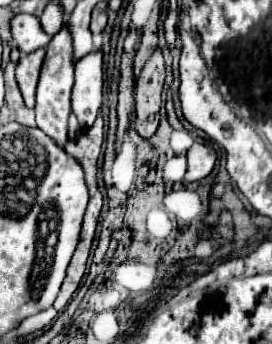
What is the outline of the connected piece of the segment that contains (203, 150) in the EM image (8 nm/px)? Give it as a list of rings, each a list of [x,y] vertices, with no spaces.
[[[193,144],[187,150],[187,174],[185,174],[185,178],[189,182],[203,180],[205,176],[211,174],[211,170],[215,166],[215,158],[217,158],[215,148],[205,146],[205,144]]]

